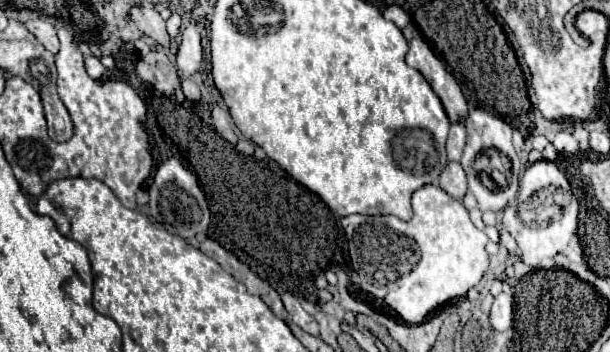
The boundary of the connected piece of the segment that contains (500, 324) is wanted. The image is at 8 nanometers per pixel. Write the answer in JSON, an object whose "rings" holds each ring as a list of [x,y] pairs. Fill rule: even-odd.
{"rings":[[[501,293],[491,307],[491,325],[495,331],[507,331],[513,327],[513,295]]]}

